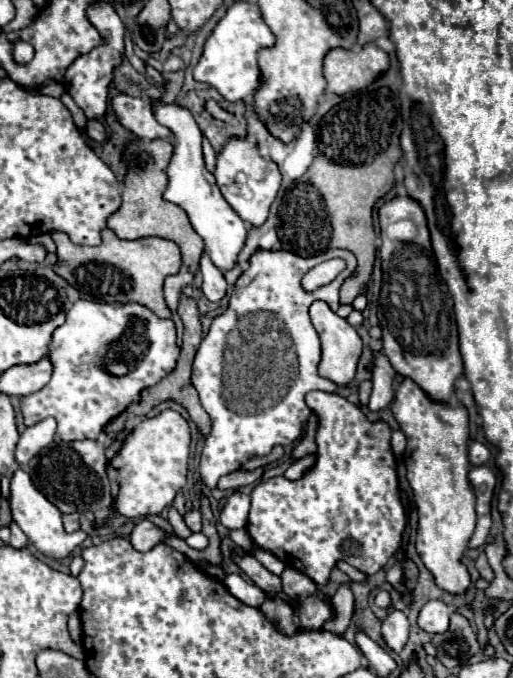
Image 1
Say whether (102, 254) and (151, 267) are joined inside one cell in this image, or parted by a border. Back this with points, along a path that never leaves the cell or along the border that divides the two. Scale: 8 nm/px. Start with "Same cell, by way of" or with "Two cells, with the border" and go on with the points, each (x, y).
Same cell, by way of (127, 268)

